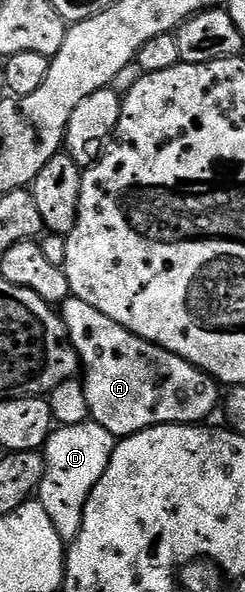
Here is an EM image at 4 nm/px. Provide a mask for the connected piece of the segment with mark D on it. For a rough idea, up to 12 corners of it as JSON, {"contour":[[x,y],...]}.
{"contour":[[58,425],[44,448],[37,502],[73,543],[116,437]]}

